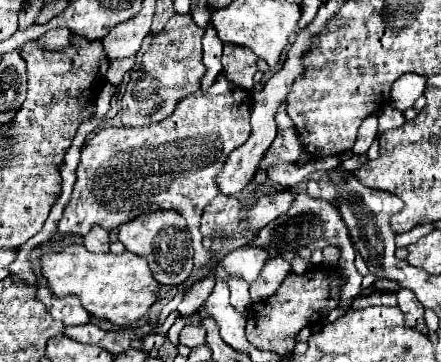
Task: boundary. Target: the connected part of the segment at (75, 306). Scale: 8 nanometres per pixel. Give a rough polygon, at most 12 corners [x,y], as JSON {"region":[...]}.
{"region":[[46,286],[36,296],[66,326],[90,322],[76,296],[56,298]]}

